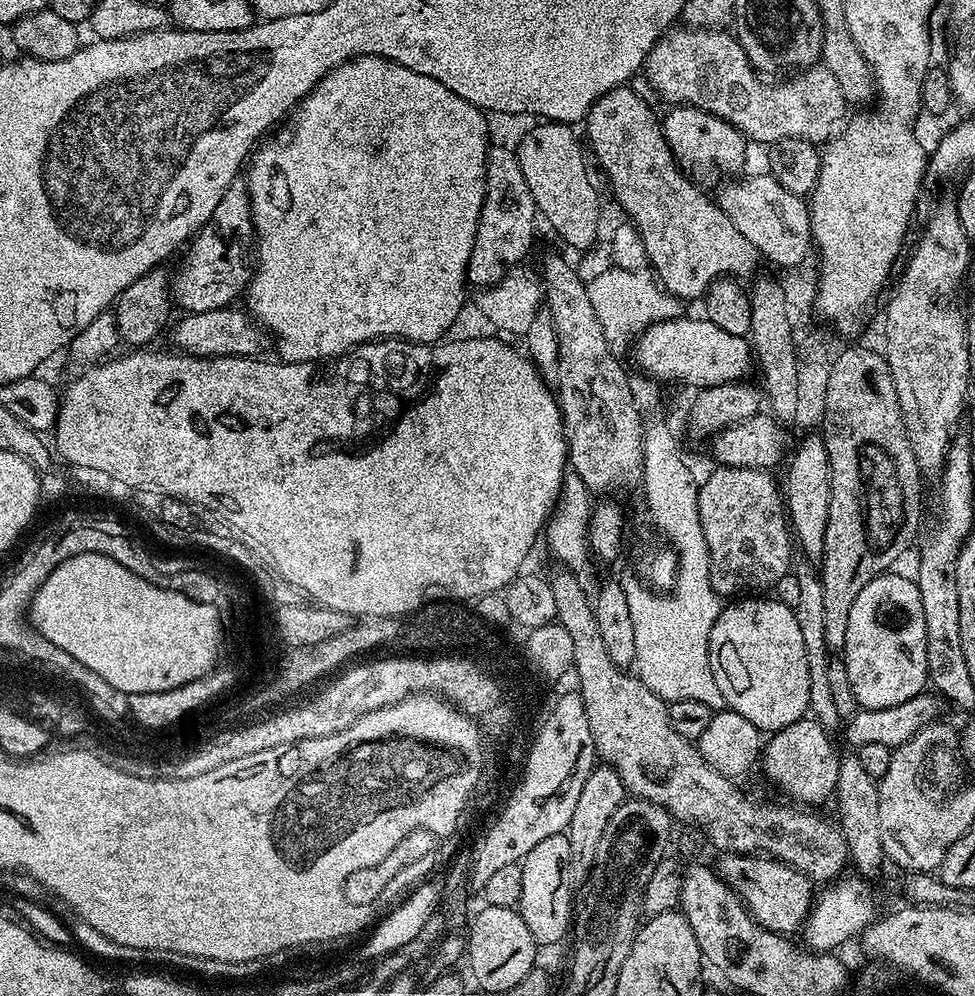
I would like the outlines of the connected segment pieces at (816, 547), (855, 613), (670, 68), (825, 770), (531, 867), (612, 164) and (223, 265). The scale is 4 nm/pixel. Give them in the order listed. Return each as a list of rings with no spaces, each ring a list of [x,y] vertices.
[[[823,435],[808,436],[804,445],[791,453],[788,464],[788,477],[782,480],[782,495],[788,514],[788,522],[795,539],[805,557],[819,562],[824,557],[826,546],[826,518],[830,518],[830,462],[824,445]]]
[[[892,575],[875,576],[869,584],[862,586],[862,594],[854,598],[850,623],[846,625],[842,659],[861,709],[882,710],[886,706],[898,706],[898,702],[906,702],[925,691],[928,684],[922,594],[911,575]]]
[[[673,26],[644,59],[642,76],[672,106],[690,104],[730,122],[749,141],[771,146],[782,138],[802,138],[820,146],[832,139],[845,119],[842,86],[822,62],[797,71],[785,84],[767,84],[752,67],[746,50],[723,27]]]
[[[805,718],[780,732],[771,733],[763,745],[762,765],[765,774],[801,805],[816,806],[812,804],[820,804],[835,793],[841,753],[836,752],[836,744],[828,736],[831,736],[829,729],[814,718]]]
[[[561,834],[554,838],[545,838],[543,842],[538,842],[538,846],[534,846],[534,850],[530,850],[530,854],[526,854],[526,858],[520,864],[520,869],[522,870],[522,898],[518,905],[518,911],[522,918],[522,922],[526,922],[526,930],[530,930],[530,934],[536,939],[537,945],[544,946],[544,944],[556,944],[563,936],[567,937],[569,935],[574,919],[574,892],[572,896],[574,885],[572,882],[572,871],[570,870],[570,842],[568,841],[567,835]]]
[[[625,86],[622,88],[615,88],[614,90],[610,90],[606,94],[602,94],[602,98],[598,98],[598,102],[594,102],[594,106],[590,111],[588,112],[588,115],[586,117],[586,125],[588,124],[588,144],[587,147],[590,149],[592,147],[592,152],[594,155],[596,155],[596,160],[598,163],[600,163],[600,168],[602,171],[605,172],[606,175],[608,175],[608,184],[610,187],[612,187],[612,196],[614,199],[617,200],[618,203],[620,203],[620,208],[622,211],[625,212],[624,216],[627,217],[629,221],[631,221],[631,224],[634,225],[634,227],[637,228],[638,234],[642,236],[642,243],[646,248],[646,254],[648,255],[648,261],[647,263],[651,265],[651,267],[654,269],[654,275],[657,280],[660,281],[661,284],[663,284],[665,290],[668,291],[668,293],[672,296],[678,296],[680,297],[681,301],[688,302],[688,300],[696,300],[699,301],[701,297],[705,295],[708,291],[708,287],[712,284],[715,284],[717,280],[721,278],[744,278],[740,276],[748,276],[751,274],[752,271],[755,270],[756,267],[759,266],[759,264],[762,264],[762,257],[758,249],[756,249],[754,246],[750,246],[750,241],[743,236],[739,230],[738,226],[734,226],[734,222],[730,222],[730,218],[726,218],[726,214],[722,211],[722,209],[719,206],[719,203],[714,202],[713,197],[712,200],[710,197],[707,196],[706,193],[703,192],[702,189],[699,188],[701,185],[697,183],[693,177],[689,176],[687,172],[684,171],[683,168],[680,167],[679,164],[676,163],[676,159],[674,158],[674,154],[670,150],[670,146],[666,142],[666,138],[664,137],[664,130],[661,124],[661,121],[658,119],[658,116],[655,116],[654,113],[652,113],[652,108],[650,105],[647,104],[646,101],[643,100],[642,97],[639,96],[638,93],[635,92],[634,89],[632,89],[632,86]]]
[[[237,178],[226,186],[226,194],[214,206],[214,214],[192,237],[183,256],[180,269],[170,280],[170,295],[177,309],[185,308],[183,311],[188,314],[218,310],[245,295],[254,275],[254,229],[252,203],[243,179]]]

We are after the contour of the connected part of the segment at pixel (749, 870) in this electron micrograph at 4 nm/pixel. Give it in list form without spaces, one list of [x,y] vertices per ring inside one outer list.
[[[724,854],[719,857],[718,871],[727,884],[736,889],[737,896],[753,920],[771,932],[799,933],[814,903],[813,881],[794,870],[786,862],[763,854]]]

